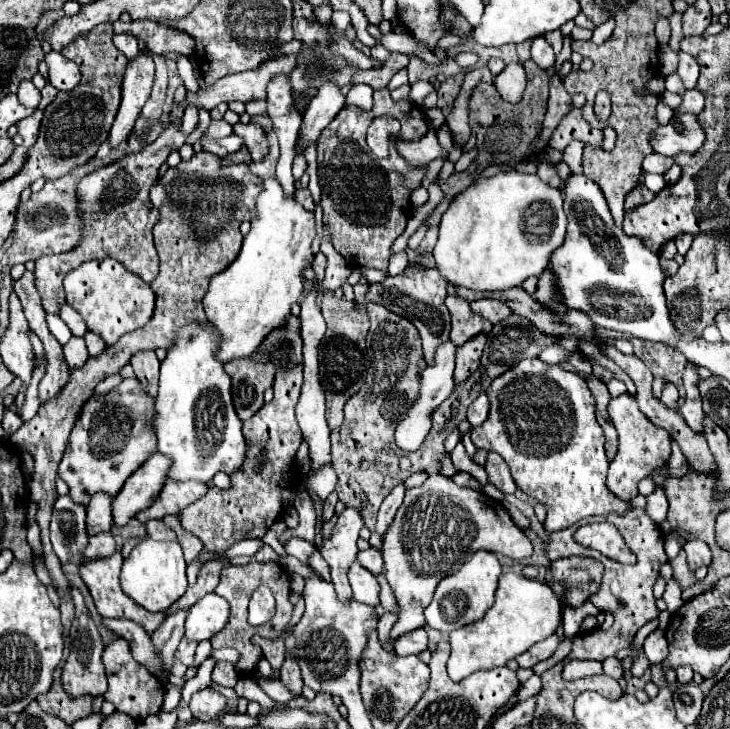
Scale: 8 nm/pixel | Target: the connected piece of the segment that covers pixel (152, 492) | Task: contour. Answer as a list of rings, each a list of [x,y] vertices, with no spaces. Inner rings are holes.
[[[155,452],[147,460],[147,464],[143,464],[127,478],[127,482],[111,502],[113,526],[119,526],[119,528],[125,526],[137,512],[147,510],[155,502],[155,498],[159,496],[159,488],[163,488],[167,480],[169,466],[171,466],[171,460]]]

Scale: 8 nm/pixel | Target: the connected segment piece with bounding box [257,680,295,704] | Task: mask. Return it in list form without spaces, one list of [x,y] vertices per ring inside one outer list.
[[[259,680],[257,683],[271,699],[279,704],[287,704],[295,697],[280,680]]]

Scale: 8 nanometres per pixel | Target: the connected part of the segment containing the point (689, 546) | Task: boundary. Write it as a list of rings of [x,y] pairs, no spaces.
[[[687,542],[683,546],[683,550],[687,552],[687,564],[689,568],[695,572],[701,566],[709,566],[711,564],[711,550],[707,544],[703,542]]]

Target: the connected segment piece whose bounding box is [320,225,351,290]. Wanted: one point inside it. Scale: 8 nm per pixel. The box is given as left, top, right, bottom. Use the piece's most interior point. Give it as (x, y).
(337, 270)

